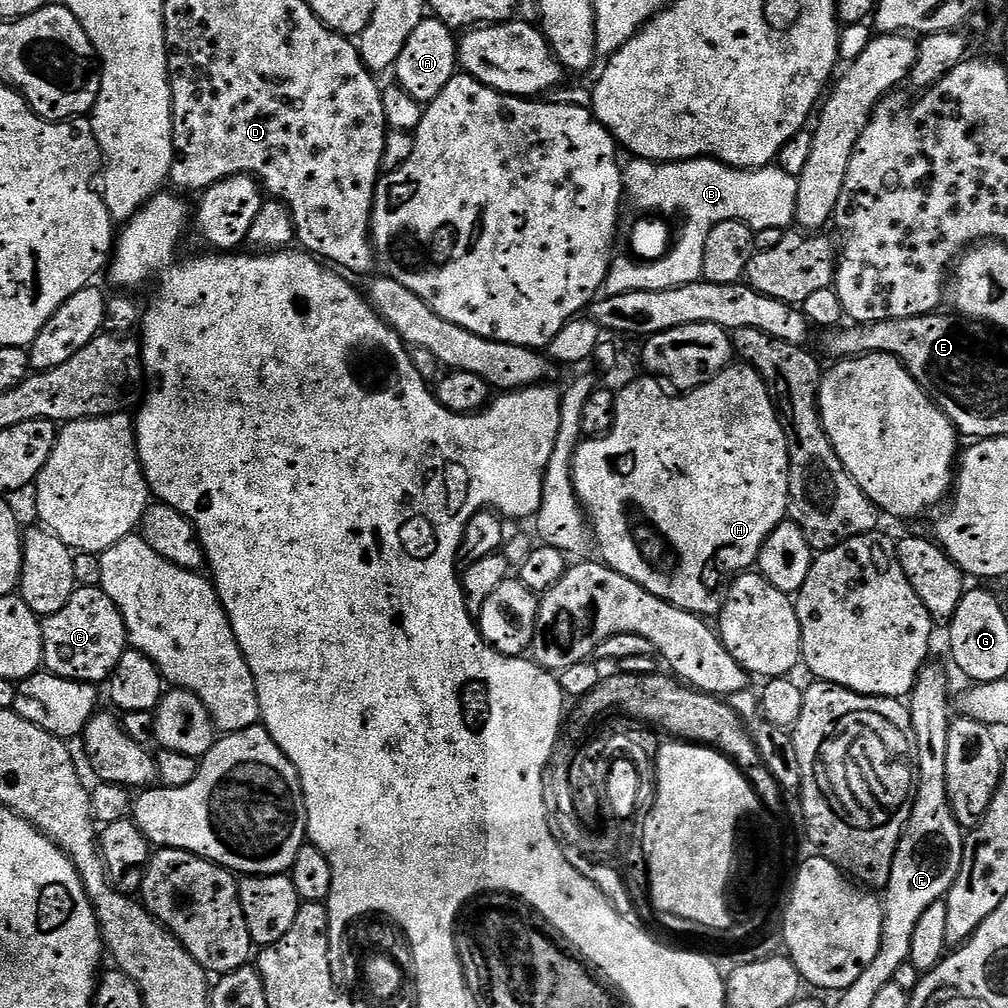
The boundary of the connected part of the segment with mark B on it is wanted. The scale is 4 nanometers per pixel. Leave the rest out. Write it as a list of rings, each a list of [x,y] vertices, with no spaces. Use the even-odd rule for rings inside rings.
[[[707,158],[702,160],[683,160],[673,164],[655,164],[652,160],[629,159],[629,164],[623,165],[624,191],[630,204],[644,204],[644,211],[649,208],[664,208],[665,212],[680,211],[684,216],[684,236],[680,236],[680,248],[674,244],[667,255],[660,260],[635,264],[626,257],[617,255],[613,259],[608,277],[604,280],[602,289],[604,296],[617,296],[638,291],[658,291],[667,288],[680,288],[683,284],[695,284],[703,277],[702,254],[706,246],[706,238],[710,230],[718,222],[738,220],[748,225],[755,233],[768,229],[789,229],[796,219],[798,178],[786,174],[779,166],[769,166],[757,169],[732,168],[728,164],[719,163]]]

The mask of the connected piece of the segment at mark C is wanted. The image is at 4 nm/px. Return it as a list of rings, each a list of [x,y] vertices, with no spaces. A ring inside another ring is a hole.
[[[80,586],[73,592],[70,602],[62,606],[42,624],[44,630],[44,663],[47,671],[62,678],[81,680],[97,686],[111,681],[112,672],[124,652],[130,647],[128,626],[119,606],[110,594],[99,586]]]

